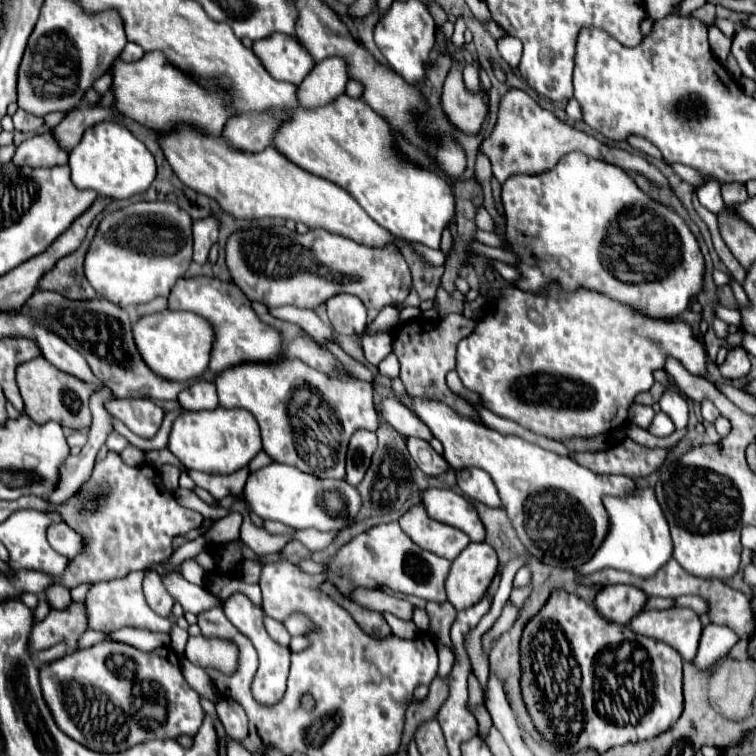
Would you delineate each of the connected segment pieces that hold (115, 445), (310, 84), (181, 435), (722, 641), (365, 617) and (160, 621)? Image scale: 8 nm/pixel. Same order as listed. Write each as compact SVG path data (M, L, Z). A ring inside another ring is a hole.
M111 433L111 437L107 439L107 447L109 447L109 451L115 451L115 453L121 453L125 447L129 447L131 443L127 441L127 439L123 439L123 435L115 435L115 433Z
M339 57L323 59L299 85L299 101L303 103L303 107L327 105L345 91L347 81L349 77L343 59Z
M217 407L213 411L183 411L171 427L167 449L189 469L211 475L229 475L245 465L263 449L257 419L245 409Z
M707 625L703 629L699 651L697 651L697 657L693 659L693 665L699 671L707 671L707 669L715 667L715 663L719 663L719 659L723 659L723 655L727 655L729 649L737 641L739 641L739 637L733 631L729 631L727 627Z
M333 589L331 595L353 615L353 619L359 623L359 627L361 627L365 633L375 635L375 637L385 637L385 635L391 633L391 627L387 627L387 621L385 621L385 617L383 617L383 613L379 613L379 611L369 611L369 609L361 607L359 603L355 603L353 599L349 599L347 595L337 593L335 589Z
M135 571L123 579L115 581L99 581L95 583L89 593L87 593L87 617L89 617L89 629L99 629L99 631L117 631L121 627L139 627L139 629L149 629L149 631L161 631L161 633L171 633L175 621L171 617L161 617L155 615L149 605L145 603L143 591L141 591L141 581L147 575L147 571Z

